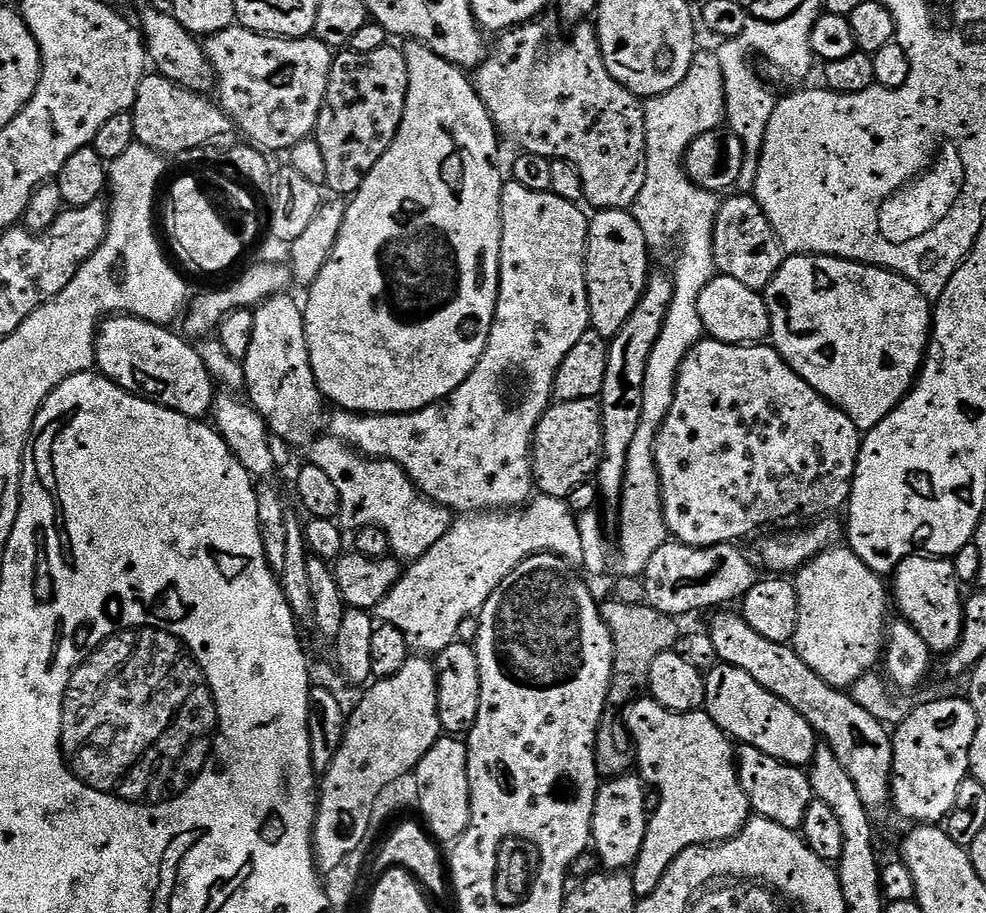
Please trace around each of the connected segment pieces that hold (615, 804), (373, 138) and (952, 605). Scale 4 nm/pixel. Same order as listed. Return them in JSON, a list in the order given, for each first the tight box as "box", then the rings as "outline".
[{"box":[592,775,650,870],"outline":[[[639,775],[617,776],[601,783],[594,802],[592,819],[592,843],[596,856],[608,870],[628,870],[635,864],[646,838],[650,808],[644,805],[645,785]]]},{"box":[314,46,407,198],"outline":[[[385,46],[369,52],[340,50],[333,55],[324,108],[320,112],[314,133],[314,141],[316,140],[317,146],[320,147],[320,160],[324,163],[323,183],[326,188],[328,183],[332,194],[340,198],[348,198],[355,194],[370,174],[370,170],[374,170],[378,158],[382,158],[382,154],[390,150],[400,129],[407,93],[406,58],[399,47]]]},{"box":[890,554,965,654],"outline":[[[913,554],[907,556],[890,576],[890,596],[894,601],[895,611],[896,608],[900,611],[897,613],[916,631],[918,638],[922,638],[922,642],[926,642],[928,651],[932,654],[936,654],[936,652],[947,654],[952,651],[954,646],[958,646],[962,626],[964,625],[965,601],[965,597],[960,596],[960,591],[962,591],[962,585],[958,577],[956,577],[955,563],[948,558],[937,558],[927,554]]]}]

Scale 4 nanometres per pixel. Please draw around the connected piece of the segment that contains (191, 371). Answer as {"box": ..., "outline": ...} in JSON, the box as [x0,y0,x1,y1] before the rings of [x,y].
{"box":[95,316,217,420],"outline":[[[109,316],[96,334],[95,367],[134,396],[141,396],[143,400],[160,404],[192,420],[207,417],[213,411],[217,385],[195,347],[179,331],[172,330],[138,316]]]}

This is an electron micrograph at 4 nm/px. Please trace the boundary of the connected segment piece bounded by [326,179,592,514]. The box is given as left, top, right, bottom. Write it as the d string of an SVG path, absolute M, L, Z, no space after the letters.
M509 179L500 190L500 217L502 218L502 242L500 243L500 289L496 303L496 317L490 330L490 338L478 366L448 397L438 404L431 404L421 412L401 412L390 416L375 414L361 414L359 412L333 411L332 421L327 421L326 428L335 440L340 440L350 448L356 449L362 456L371 456L377 460L393 460L402 466L405 474L412 479L416 489L423 496L433 500L436 504L448 509L453 514L471 514L473 512L494 512L497 510L516 510L528 503L534 492L532 479L532 438L536 435L538 422L544 416L545 410L553 403L552 387L554 378L558 374L558 366L578 346L582 334L590 330L590 306L588 305L588 291L586 290L586 274L584 273L584 255L588 252L588 222L589 213L583 212L580 204L572 204L566 198L558 198L552 191L535 192L526 190L526 186L518 186L518 182Z

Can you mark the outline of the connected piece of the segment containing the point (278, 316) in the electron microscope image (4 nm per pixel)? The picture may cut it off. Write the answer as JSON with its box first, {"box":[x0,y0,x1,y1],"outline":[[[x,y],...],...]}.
{"box":[242,294,322,446],"outline":[[[288,294],[272,296],[255,309],[254,342],[250,342],[250,354],[246,354],[242,362],[244,386],[247,399],[264,419],[271,435],[282,438],[289,446],[308,446],[317,439],[322,428],[322,397],[308,353],[304,310],[290,297]]]}

